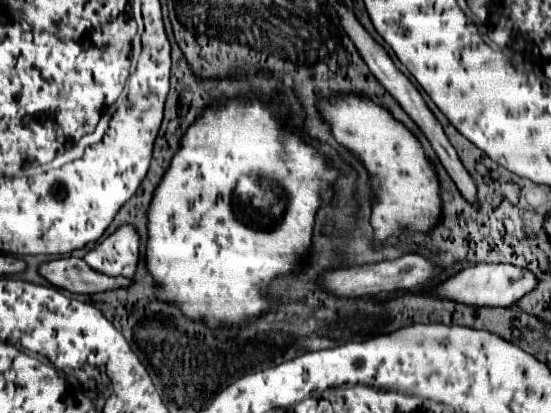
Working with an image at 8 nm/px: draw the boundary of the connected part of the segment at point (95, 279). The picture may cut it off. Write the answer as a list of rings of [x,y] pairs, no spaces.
[[[67,257],[41,265],[39,273],[55,287],[67,289],[71,293],[101,293],[113,289],[127,289],[133,281],[127,277],[107,277],[91,269],[83,259]]]

